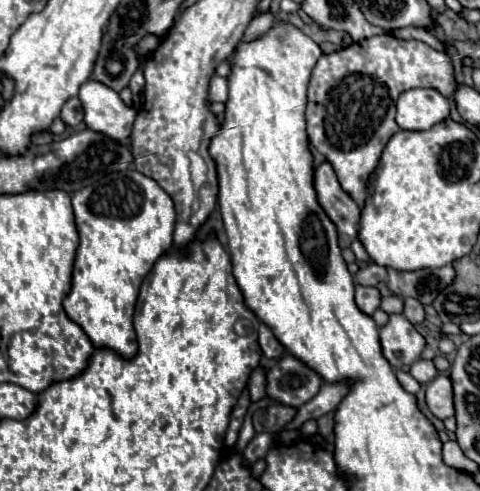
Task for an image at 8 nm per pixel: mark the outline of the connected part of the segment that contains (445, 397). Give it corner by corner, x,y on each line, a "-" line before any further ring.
438,374
426,388
426,402
434,416
440,420
454,416
454,396
452,382
446,374

